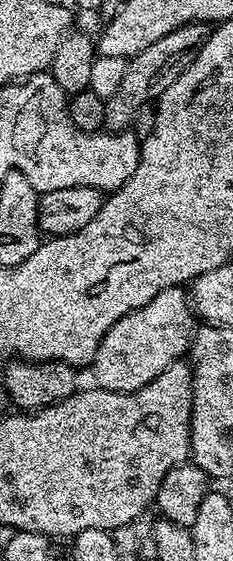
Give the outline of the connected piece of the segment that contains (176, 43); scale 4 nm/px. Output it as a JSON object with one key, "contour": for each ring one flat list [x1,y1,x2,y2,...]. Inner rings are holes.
{"contour":[[195,22,186,26,178,26,178,30,170,30,170,34,158,38,158,42,153,42,150,46,146,46,146,50,131,57,117,92,104,101,106,106,104,128,114,133,129,131,138,114,138,106,146,106,159,100,163,92,170,90,170,86,178,82,178,78,190,66,198,50,202,50,202,46,208,40,209,31,209,25]]}

